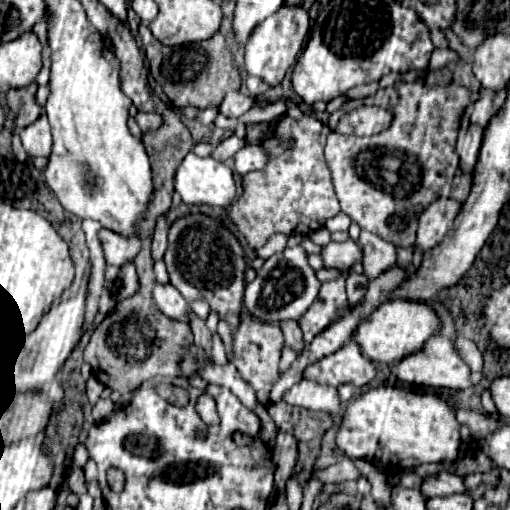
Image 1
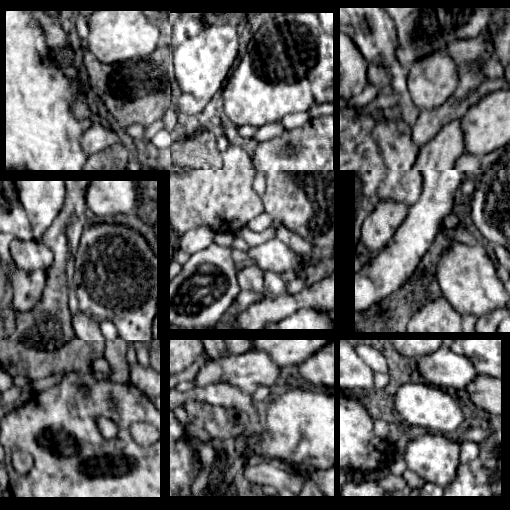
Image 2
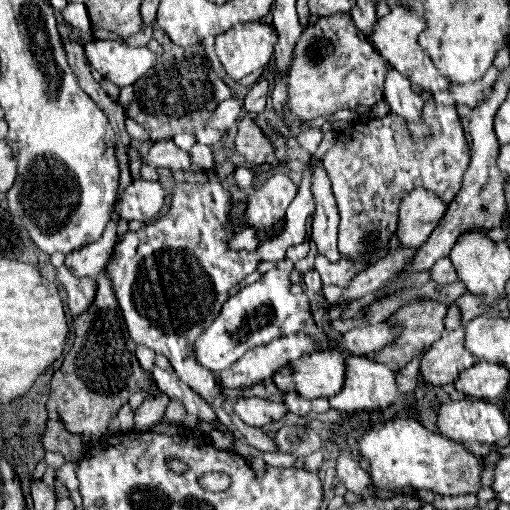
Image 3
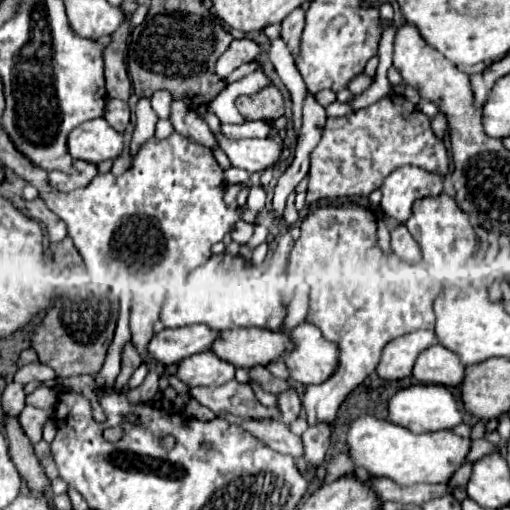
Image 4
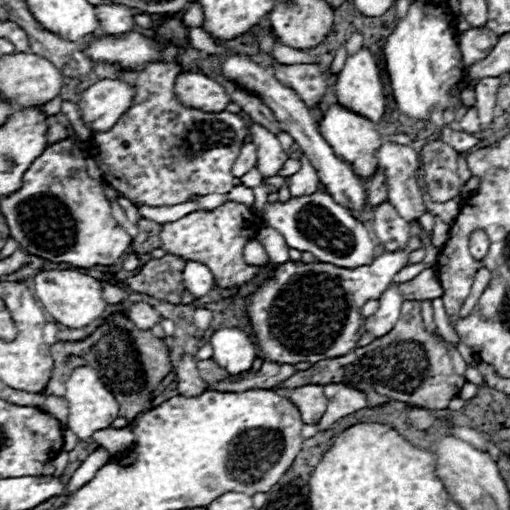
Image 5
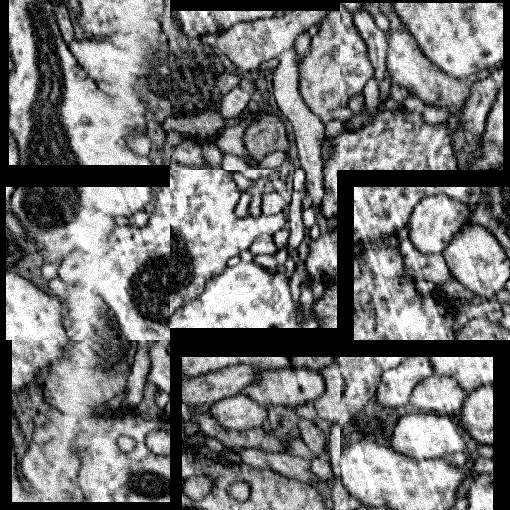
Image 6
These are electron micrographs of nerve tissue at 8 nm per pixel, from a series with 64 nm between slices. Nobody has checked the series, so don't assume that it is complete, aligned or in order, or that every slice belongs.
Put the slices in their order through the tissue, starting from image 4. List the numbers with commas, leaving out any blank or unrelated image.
4, 6, 3, 5, 2, 1

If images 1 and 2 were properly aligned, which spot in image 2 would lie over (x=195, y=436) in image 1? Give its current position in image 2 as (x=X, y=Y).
(x=102, y=431)

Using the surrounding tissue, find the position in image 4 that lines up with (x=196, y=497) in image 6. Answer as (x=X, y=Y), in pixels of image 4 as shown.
(x=166, y=449)

